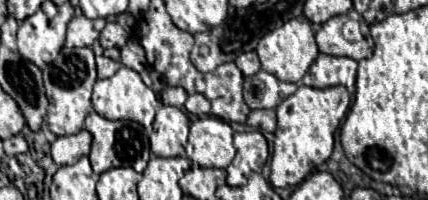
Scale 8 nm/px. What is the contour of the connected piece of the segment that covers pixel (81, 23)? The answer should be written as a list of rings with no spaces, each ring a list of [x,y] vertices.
[[[75,16],[69,26],[67,26],[67,42],[65,46],[67,48],[73,48],[73,46],[91,46],[99,34],[101,34],[101,24],[105,24],[103,18],[97,18],[97,20],[91,20],[91,18],[85,18],[85,16]]]

